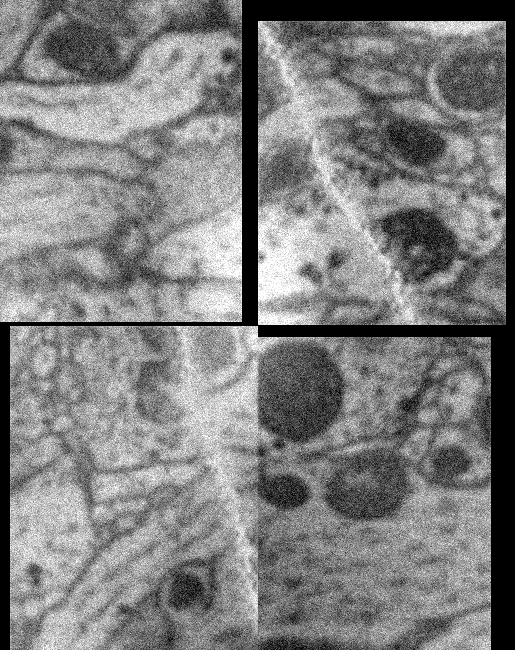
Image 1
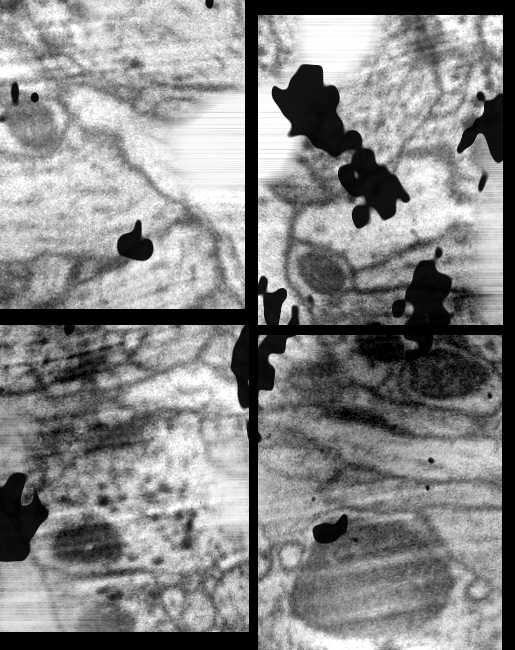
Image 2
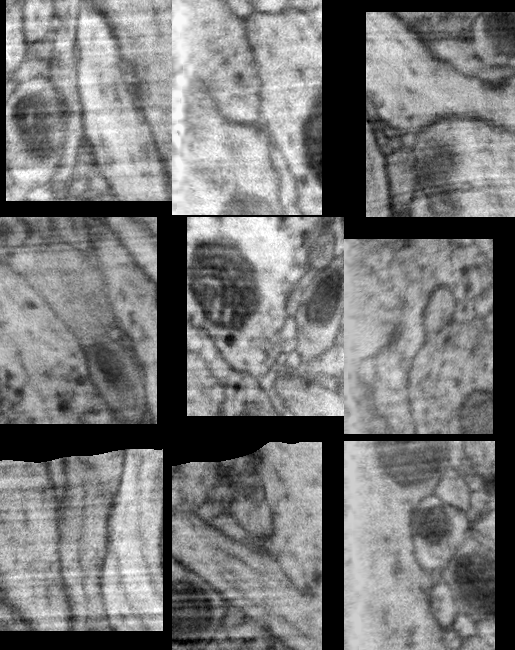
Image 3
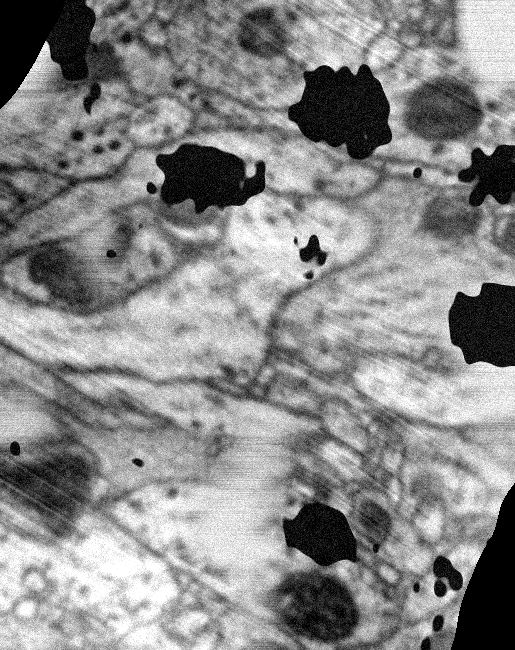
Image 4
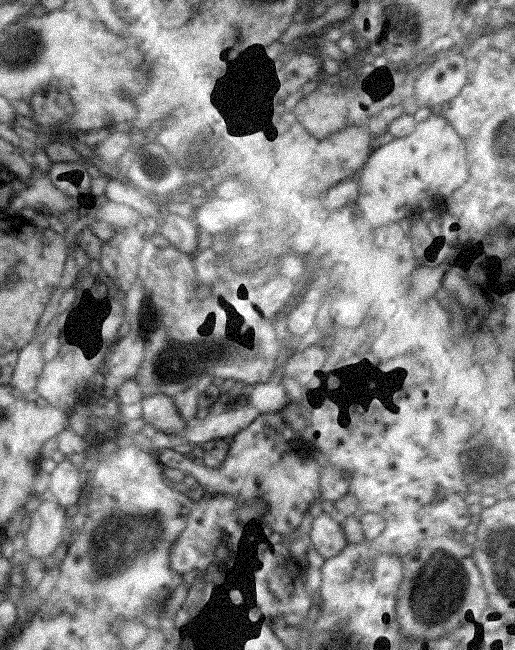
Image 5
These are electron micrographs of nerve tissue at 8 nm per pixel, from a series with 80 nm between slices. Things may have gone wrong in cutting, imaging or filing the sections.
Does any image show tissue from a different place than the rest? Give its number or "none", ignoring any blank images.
5

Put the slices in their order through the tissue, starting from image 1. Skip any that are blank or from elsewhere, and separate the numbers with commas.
1, 3, 4, 2

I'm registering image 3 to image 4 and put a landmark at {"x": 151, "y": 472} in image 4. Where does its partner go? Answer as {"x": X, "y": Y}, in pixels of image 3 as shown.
{"x": 54, "y": 298}

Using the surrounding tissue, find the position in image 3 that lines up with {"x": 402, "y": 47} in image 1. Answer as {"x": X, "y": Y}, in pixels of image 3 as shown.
{"x": 67, "y": 54}

